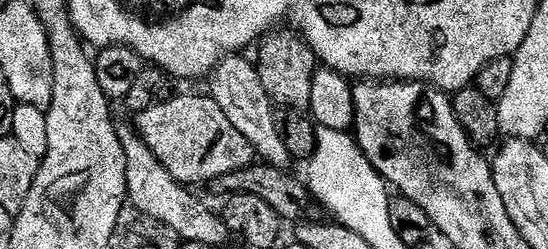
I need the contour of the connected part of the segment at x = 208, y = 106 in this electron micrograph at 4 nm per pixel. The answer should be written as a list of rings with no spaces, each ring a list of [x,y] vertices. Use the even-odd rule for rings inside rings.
[[[208,93],[177,94],[170,101],[139,112],[135,119],[140,138],[180,185],[210,185],[222,175],[232,175],[235,171],[253,166],[257,158],[250,141],[246,141],[246,137],[242,137],[242,133],[230,125],[230,117],[222,113],[216,100]]]

